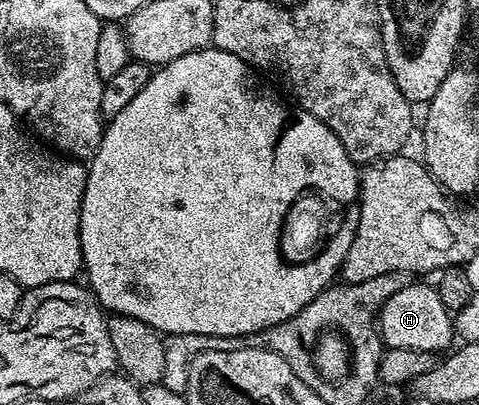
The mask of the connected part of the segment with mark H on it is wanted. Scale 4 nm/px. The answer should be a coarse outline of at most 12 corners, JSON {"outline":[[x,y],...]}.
{"outline":[[411,283],[382,305],[386,349],[435,355],[456,337],[433,284]]}

